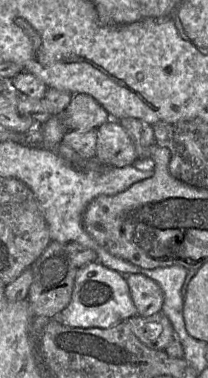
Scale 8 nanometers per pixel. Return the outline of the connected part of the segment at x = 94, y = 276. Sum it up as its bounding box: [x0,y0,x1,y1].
[51,262,137,329]

